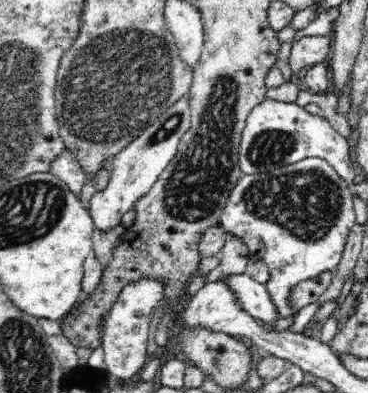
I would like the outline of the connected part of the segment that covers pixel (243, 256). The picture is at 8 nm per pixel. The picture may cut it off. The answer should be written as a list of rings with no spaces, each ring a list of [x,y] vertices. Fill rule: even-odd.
[[[226,234],[220,254],[221,261],[212,271],[209,271],[209,281],[225,278],[230,274],[244,273],[250,259],[249,253],[249,247],[241,239]]]

